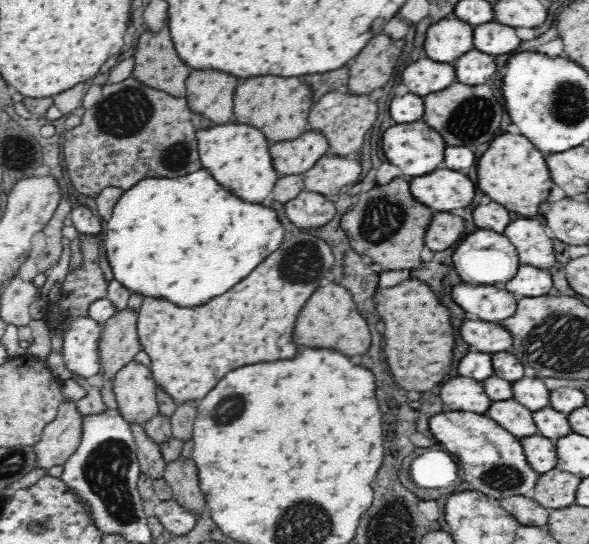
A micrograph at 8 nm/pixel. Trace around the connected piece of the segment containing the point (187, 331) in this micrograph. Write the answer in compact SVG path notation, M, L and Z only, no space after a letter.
M299 230L285 239L247 279L231 287L225 295L214 297L210 302L196 308L181 308L157 298L144 299L137 319L137 336L141 349L149 355L149 370L155 387L163 388L176 405L198 403L233 369L273 361L273 359L293 359L297 345L293 343L293 327L301 307L325 279L333 266L333 252L329 244L315 230Z

